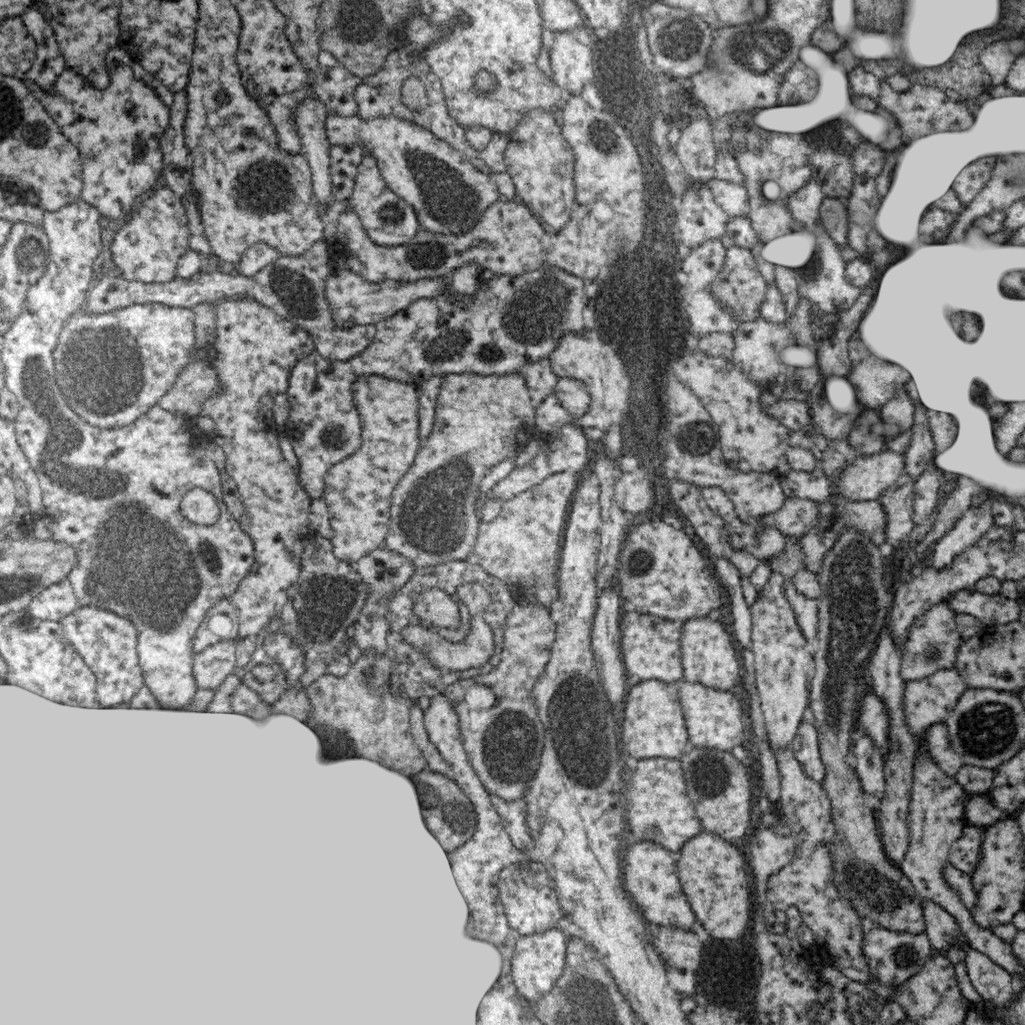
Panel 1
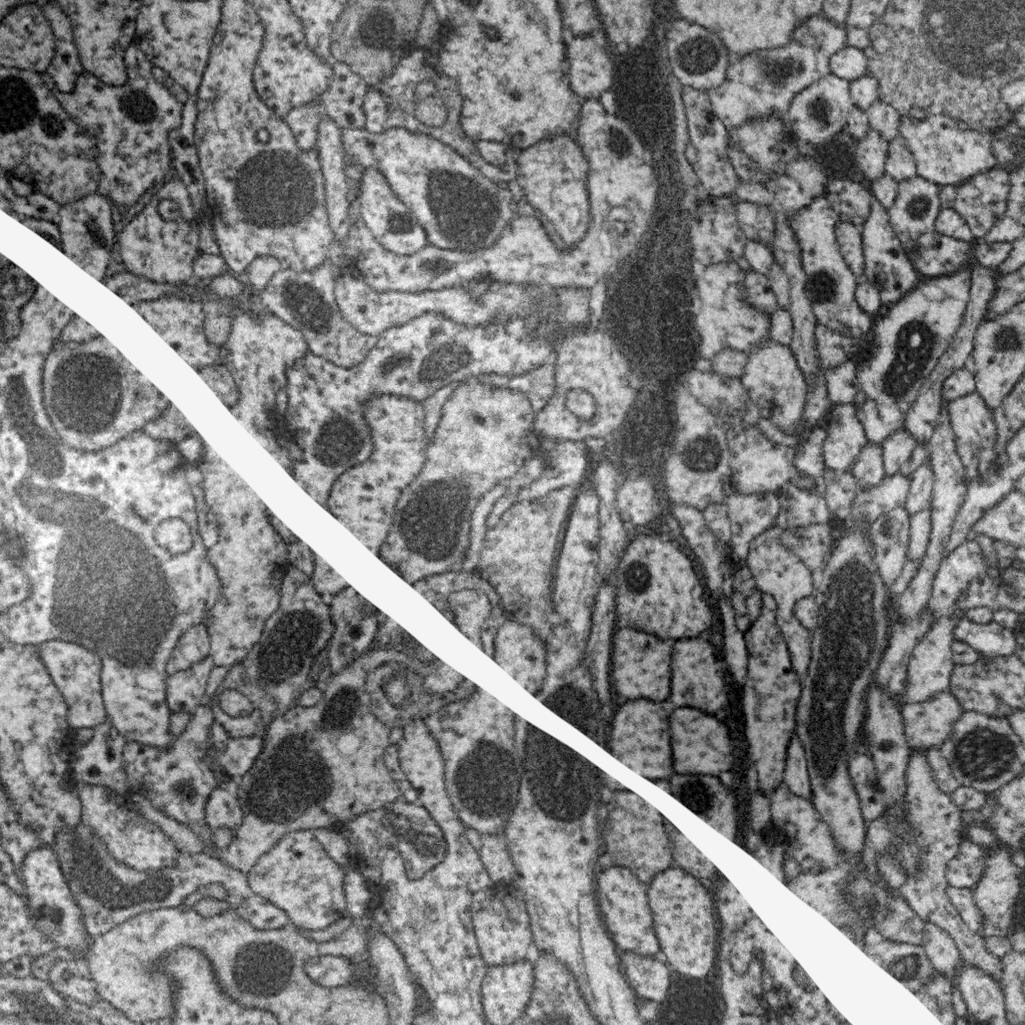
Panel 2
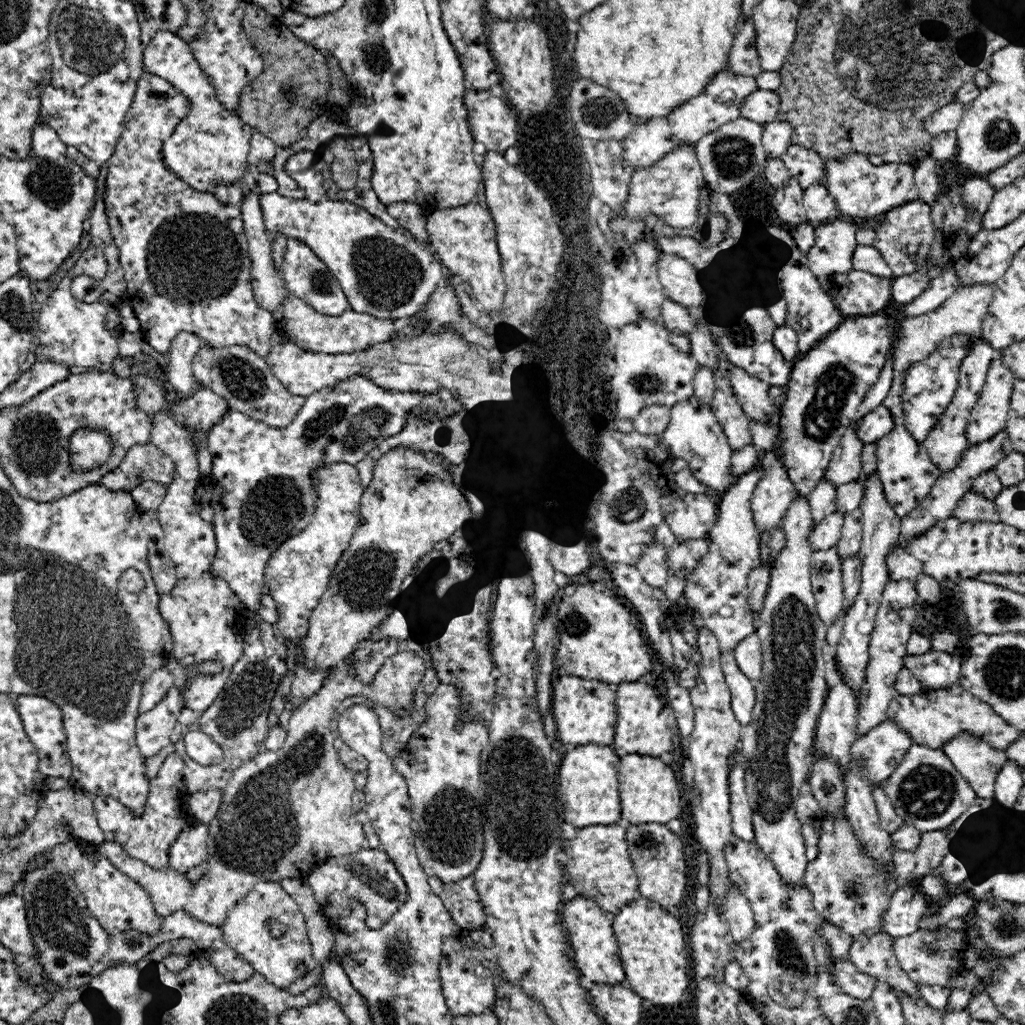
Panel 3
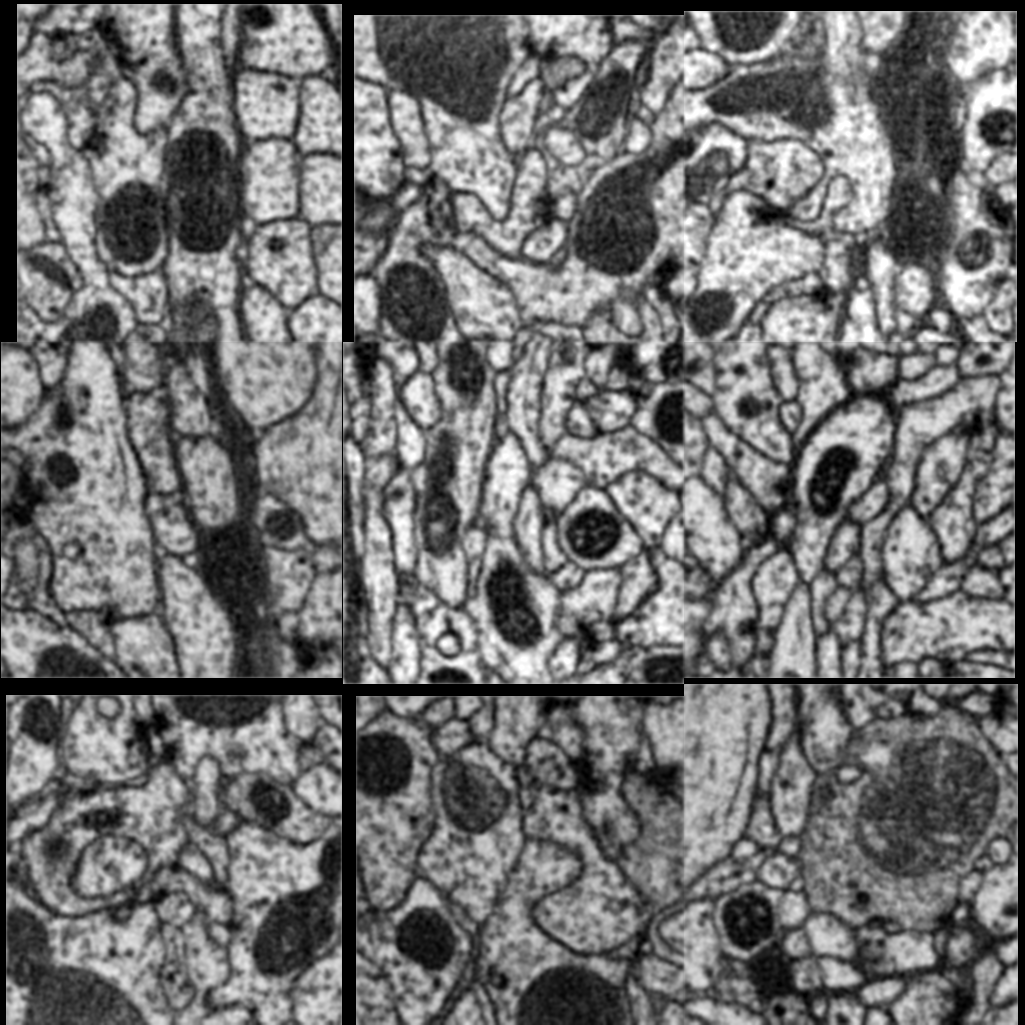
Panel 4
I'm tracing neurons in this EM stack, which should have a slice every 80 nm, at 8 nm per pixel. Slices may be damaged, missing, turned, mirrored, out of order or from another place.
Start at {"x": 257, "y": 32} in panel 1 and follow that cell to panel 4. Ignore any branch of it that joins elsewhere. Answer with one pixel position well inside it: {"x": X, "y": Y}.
{"x": 600, "y": 912}

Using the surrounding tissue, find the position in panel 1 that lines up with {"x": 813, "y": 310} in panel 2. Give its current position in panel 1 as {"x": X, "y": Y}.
{"x": 799, "y": 291}

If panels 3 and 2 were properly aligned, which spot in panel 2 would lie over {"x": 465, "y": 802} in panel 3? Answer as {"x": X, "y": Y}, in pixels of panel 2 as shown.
{"x": 501, "y": 762}

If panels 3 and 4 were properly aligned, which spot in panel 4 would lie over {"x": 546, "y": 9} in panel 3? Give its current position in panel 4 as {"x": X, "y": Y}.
{"x": 235, "y": 419}

